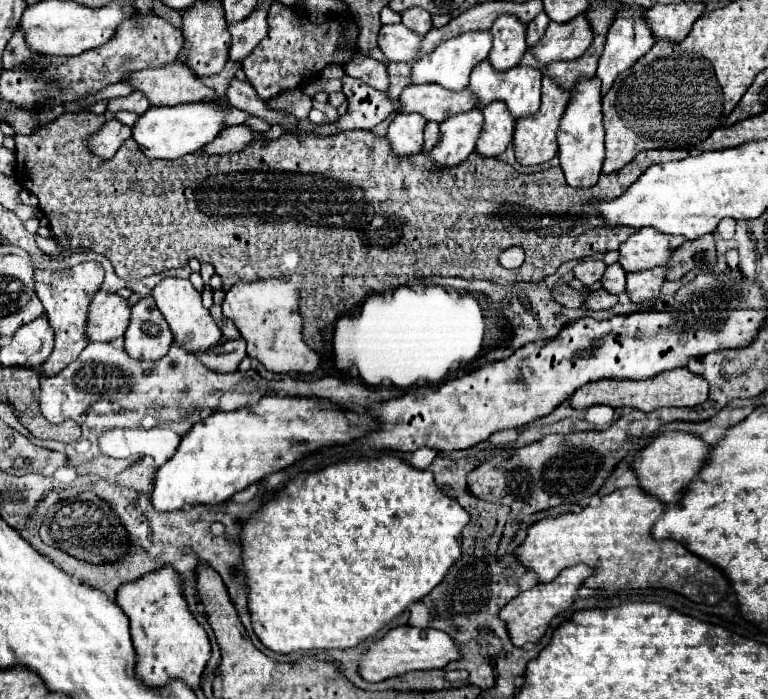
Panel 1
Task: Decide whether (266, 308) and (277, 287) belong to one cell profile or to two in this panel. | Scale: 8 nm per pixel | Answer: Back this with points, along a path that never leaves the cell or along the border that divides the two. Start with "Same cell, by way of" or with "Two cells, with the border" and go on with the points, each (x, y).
Same cell, by way of (267, 298)

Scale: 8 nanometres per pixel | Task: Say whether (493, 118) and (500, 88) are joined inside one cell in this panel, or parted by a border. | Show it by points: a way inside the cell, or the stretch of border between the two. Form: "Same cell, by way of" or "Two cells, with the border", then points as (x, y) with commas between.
Two cells, with the border (482, 110), (484, 110), (487, 106), (491, 106), (492, 103), (502, 102), (505, 103), (505, 106), (507, 107), (509, 114), (516, 120)

